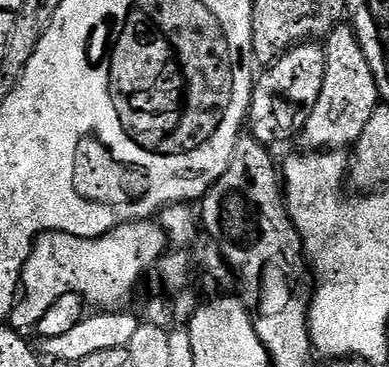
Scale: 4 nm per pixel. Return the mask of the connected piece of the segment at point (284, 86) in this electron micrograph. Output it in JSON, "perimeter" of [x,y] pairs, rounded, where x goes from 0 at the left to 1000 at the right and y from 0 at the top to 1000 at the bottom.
{"perimeter":[[[797,112],[753,128],[710,172],[684,180],[658,207],[650,232],[650,270],[640,278],[635,357],[658,387],[679,395],[722,390],[784,354],[789,319],[820,275],[835,207],[835,134],[823,114]]]}

